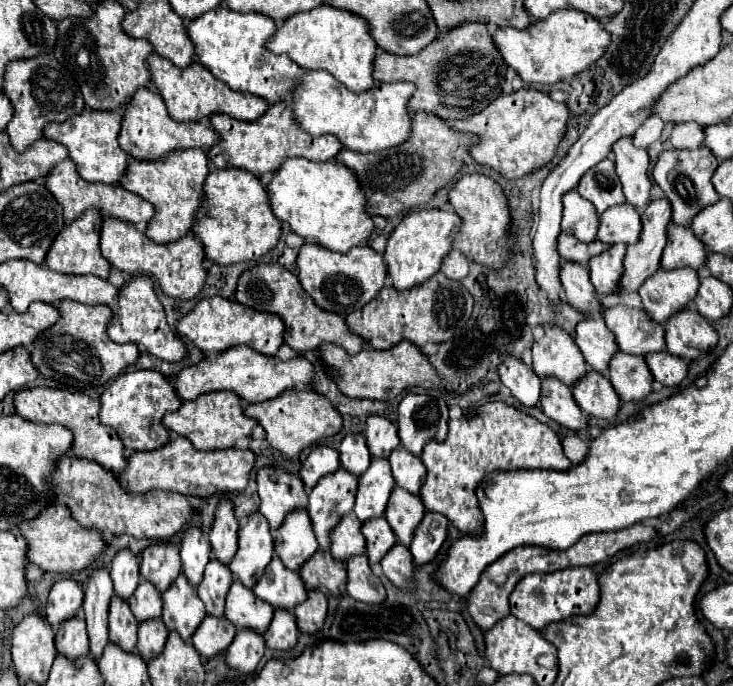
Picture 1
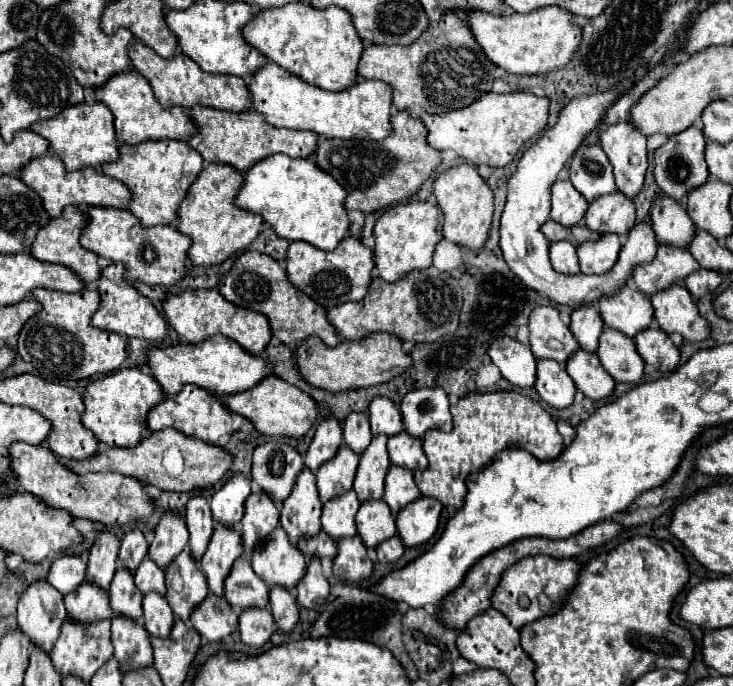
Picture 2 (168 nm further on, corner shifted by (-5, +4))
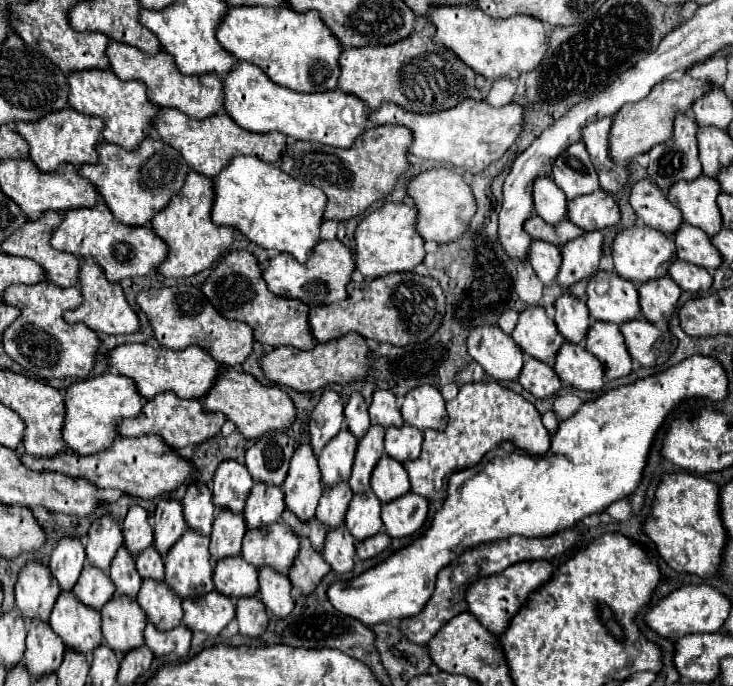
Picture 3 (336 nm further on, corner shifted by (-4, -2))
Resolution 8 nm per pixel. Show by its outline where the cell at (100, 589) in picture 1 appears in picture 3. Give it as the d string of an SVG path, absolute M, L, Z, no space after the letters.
M108 514L96 518L88 532L86 562L94 568L100 568L102 572L108 572L110 562L114 560L120 546L122 546L120 526Z

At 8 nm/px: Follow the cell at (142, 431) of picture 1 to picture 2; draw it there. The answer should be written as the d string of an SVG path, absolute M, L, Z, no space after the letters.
M119 368L113 374L87 384L83 392L85 412L81 416L81 422L87 430L93 432L97 442L105 446L135 446L143 440L143 436L149 434L145 426L147 412L161 400L163 390L155 382L155 378L151 378L151 374L145 374L139 368Z

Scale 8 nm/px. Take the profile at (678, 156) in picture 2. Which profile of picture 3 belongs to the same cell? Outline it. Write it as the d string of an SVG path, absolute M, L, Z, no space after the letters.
M678 114L674 122L674 134L668 142L658 144L650 150L650 164L648 164L648 178L656 182L660 190L668 190L670 184L676 180L696 180L702 174L702 166L698 160L698 124L694 114Z

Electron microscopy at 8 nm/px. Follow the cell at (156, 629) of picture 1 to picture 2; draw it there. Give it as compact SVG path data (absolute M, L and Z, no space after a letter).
M161 594L143 596L143 626L151 636L167 638L167 634L171 632L173 620L175 620L175 614L165 596Z

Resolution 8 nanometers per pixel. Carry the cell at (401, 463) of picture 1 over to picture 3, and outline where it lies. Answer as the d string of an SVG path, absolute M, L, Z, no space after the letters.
M408 424L400 428L386 428L384 448L386 448L386 454L398 462L416 460L422 448L422 432Z

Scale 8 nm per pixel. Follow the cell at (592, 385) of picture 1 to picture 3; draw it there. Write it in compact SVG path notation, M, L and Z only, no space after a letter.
M566 342L554 360L558 378L584 392L600 392L604 386L604 368L584 346Z

